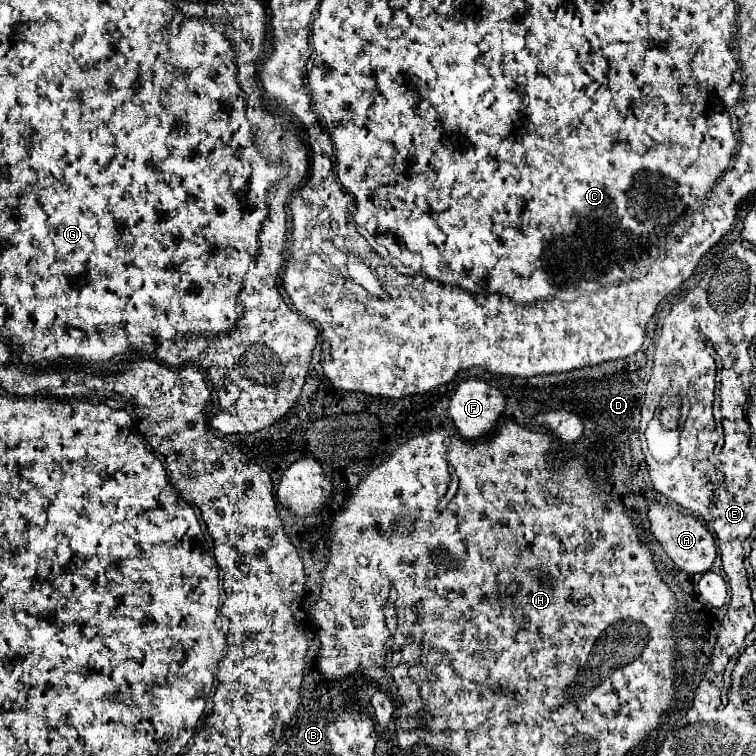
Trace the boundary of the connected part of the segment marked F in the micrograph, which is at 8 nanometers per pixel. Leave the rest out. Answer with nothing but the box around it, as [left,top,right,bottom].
[450,378,506,438]

